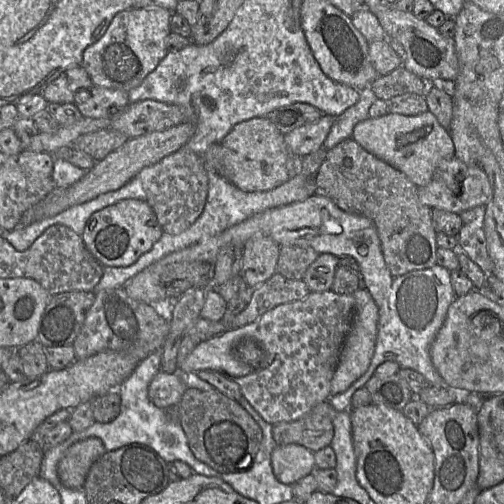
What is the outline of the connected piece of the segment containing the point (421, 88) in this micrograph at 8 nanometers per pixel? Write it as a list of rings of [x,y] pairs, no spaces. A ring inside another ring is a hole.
[[[400,66],[385,76],[378,76],[369,87],[378,99],[387,101],[392,97],[407,93],[425,97],[431,85],[428,84],[428,81],[423,81],[420,77]]]

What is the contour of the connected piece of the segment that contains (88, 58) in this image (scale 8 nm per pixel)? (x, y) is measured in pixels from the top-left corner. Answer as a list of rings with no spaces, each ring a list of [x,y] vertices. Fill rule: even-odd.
[[[161,7],[130,8],[117,13],[104,35],[83,52],[81,65],[88,73],[93,84],[105,88],[122,89],[127,92],[138,87],[169,51],[166,39],[171,33],[171,15],[171,11]]]

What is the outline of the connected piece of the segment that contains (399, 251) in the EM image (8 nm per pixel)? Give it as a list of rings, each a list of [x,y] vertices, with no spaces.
[[[349,138],[327,151],[314,180],[316,195],[330,198],[345,212],[373,221],[385,263],[394,278],[437,265],[438,245],[431,220],[432,209],[421,203],[418,186],[402,172]]]

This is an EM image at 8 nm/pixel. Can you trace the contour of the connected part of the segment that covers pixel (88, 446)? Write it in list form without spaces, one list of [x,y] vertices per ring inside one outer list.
[[[88,438],[71,445],[58,463],[58,477],[69,489],[84,488],[91,466],[106,453],[101,439]]]

